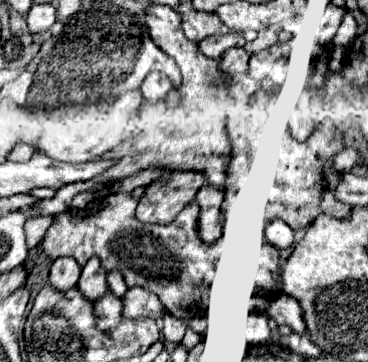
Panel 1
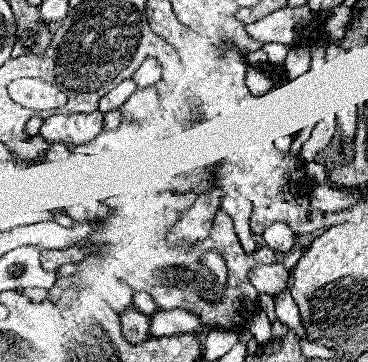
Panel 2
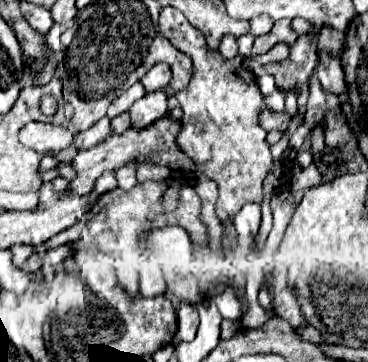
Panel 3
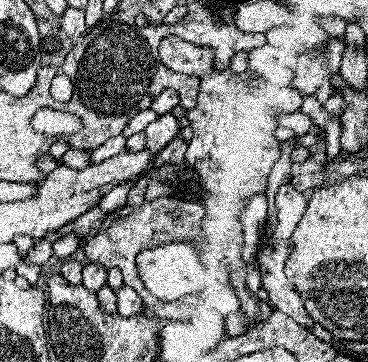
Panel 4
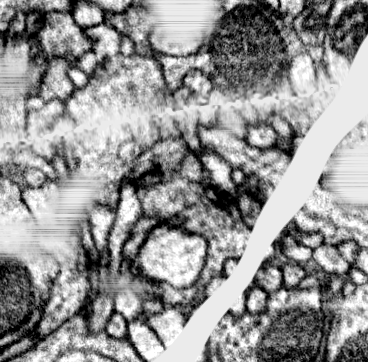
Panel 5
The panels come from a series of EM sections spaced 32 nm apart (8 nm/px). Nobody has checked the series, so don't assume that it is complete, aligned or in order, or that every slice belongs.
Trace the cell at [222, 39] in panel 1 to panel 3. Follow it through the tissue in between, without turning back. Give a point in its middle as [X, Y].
[228, 49]

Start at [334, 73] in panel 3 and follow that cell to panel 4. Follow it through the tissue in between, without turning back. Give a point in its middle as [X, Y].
[356, 64]

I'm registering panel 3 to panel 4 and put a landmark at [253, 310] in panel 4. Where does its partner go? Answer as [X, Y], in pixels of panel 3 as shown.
[248, 314]

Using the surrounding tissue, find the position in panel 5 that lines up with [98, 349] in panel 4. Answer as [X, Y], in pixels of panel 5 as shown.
[265, 352]

